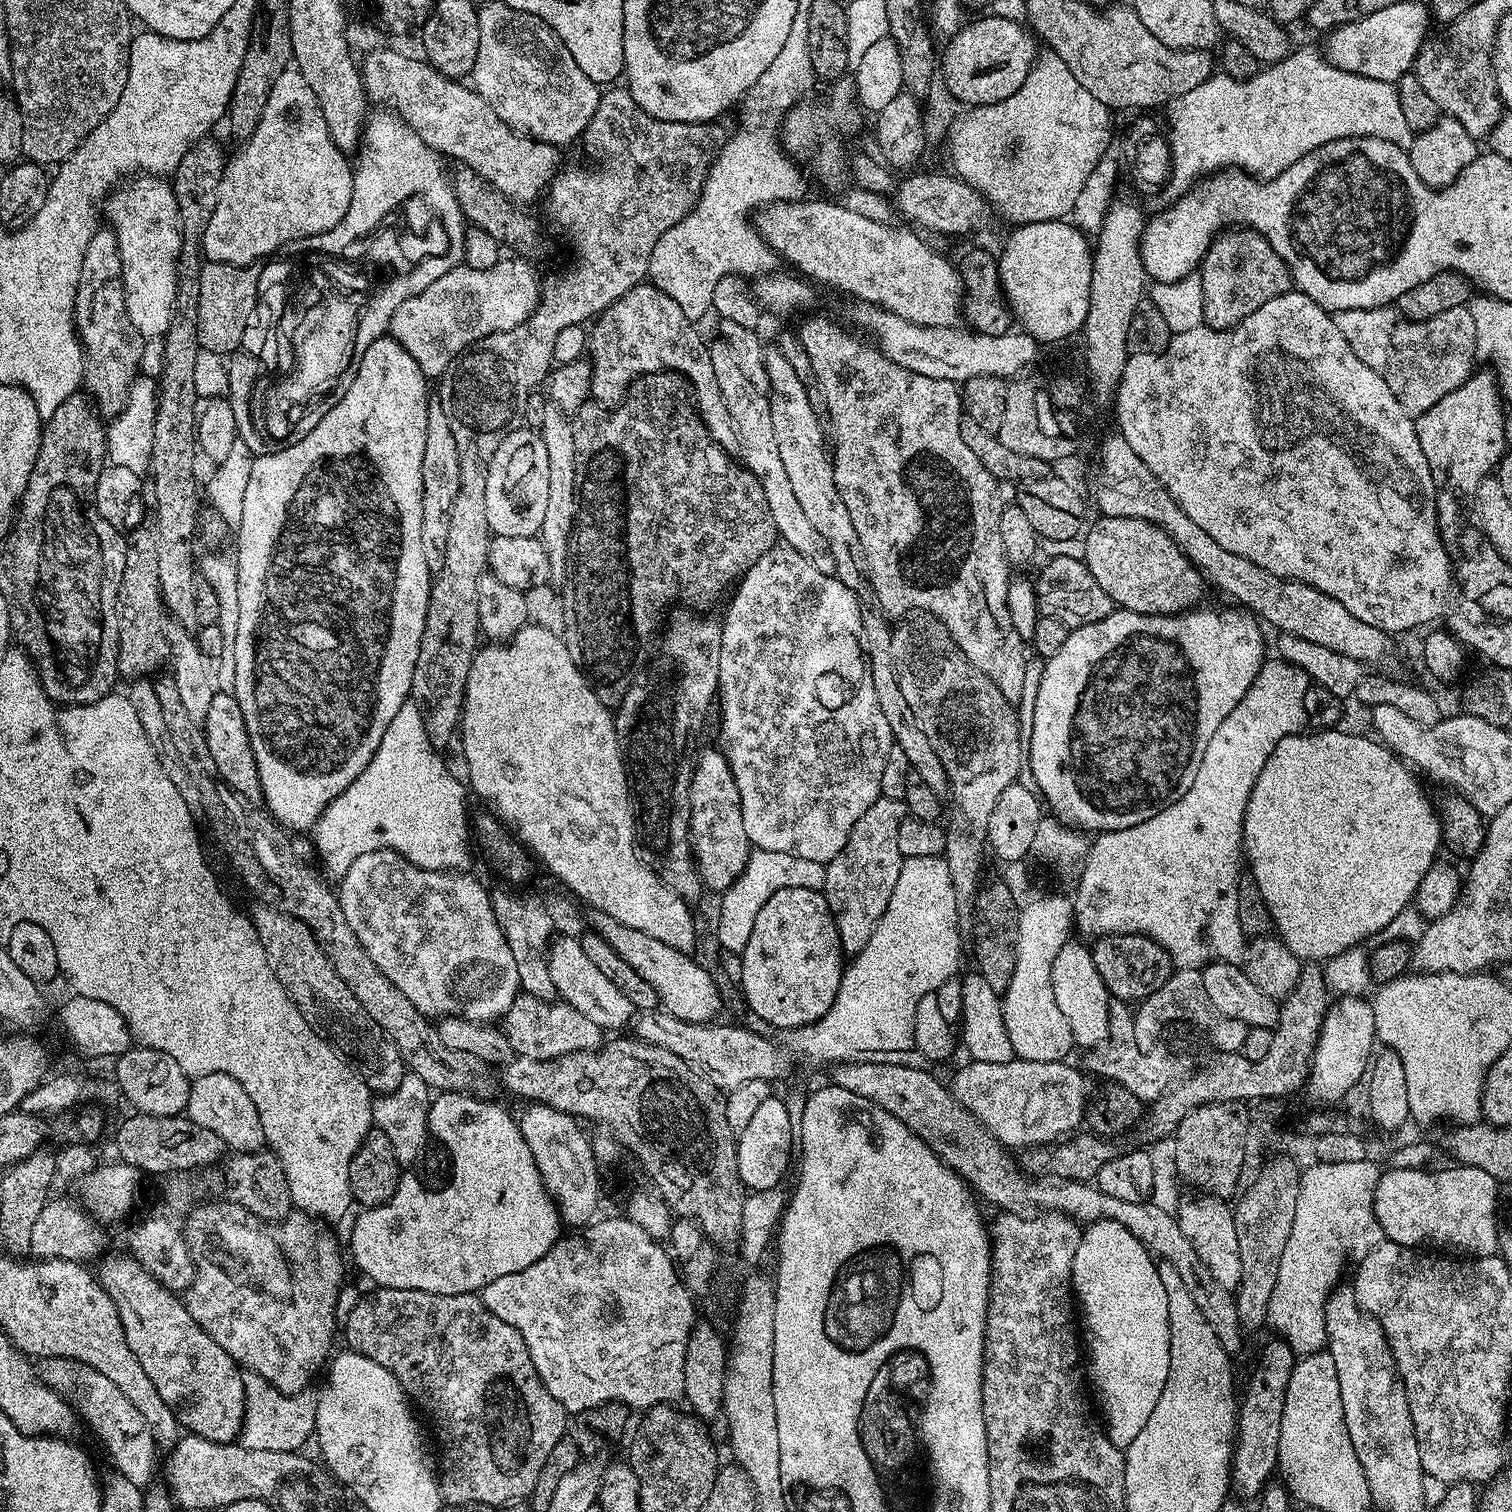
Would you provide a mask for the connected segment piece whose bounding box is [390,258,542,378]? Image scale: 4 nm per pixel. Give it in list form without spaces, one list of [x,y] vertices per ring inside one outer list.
[[[502,258],[492,268],[477,268],[475,266],[457,266],[451,268],[442,278],[430,282],[421,292],[402,302],[395,310],[390,327],[392,339],[418,362],[425,377],[439,378],[482,338],[495,332],[509,332],[524,324],[532,317],[542,297],[542,280],[536,277],[536,272],[531,268],[529,261],[524,258]]]

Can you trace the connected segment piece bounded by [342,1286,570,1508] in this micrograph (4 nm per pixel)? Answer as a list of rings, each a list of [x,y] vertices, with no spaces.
[[[379,1286],[371,1289],[373,1292],[361,1295],[360,1300],[354,1306],[350,1318],[342,1321],[342,1340],[353,1352],[360,1352],[366,1358],[386,1366],[398,1378],[404,1395],[421,1413],[425,1412],[430,1419],[436,1423],[436,1440],[440,1443],[440,1468],[438,1464],[438,1479],[440,1482],[440,1499],[445,1505],[448,1504],[489,1504],[492,1508],[511,1506],[517,1502],[524,1502],[531,1497],[534,1490],[534,1482],[538,1482],[538,1474],[546,1466],[546,1457],[550,1450],[558,1446],[558,1442],[565,1439],[568,1428],[569,1413],[564,1407],[546,1390],[544,1383],[538,1378],[534,1370],[534,1362],[530,1360],[530,1350],[522,1338],[522,1334],[513,1324],[507,1324],[494,1315],[484,1304],[479,1295],[471,1292],[462,1294],[434,1294],[426,1290],[402,1290],[401,1288],[381,1288]]]

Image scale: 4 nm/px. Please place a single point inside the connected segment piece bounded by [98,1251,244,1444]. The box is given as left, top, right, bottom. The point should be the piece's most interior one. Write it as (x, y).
(204, 1387)

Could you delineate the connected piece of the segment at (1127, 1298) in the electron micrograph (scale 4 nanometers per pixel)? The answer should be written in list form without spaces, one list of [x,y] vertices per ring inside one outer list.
[[[1095,1220],[1080,1233],[1080,1242],[1078,1250],[1074,1254],[1074,1266],[1072,1267],[1072,1292],[1078,1301],[1079,1311],[1080,1308],[1084,1311],[1083,1331],[1084,1328],[1088,1331],[1088,1344],[1086,1340],[1087,1379],[1090,1381],[1091,1387],[1092,1384],[1096,1387],[1096,1396],[1100,1399],[1100,1408],[1104,1411],[1105,1421],[1103,1420],[1103,1423],[1106,1425],[1108,1437],[1114,1442],[1114,1446],[1126,1450],[1130,1446],[1130,1442],[1134,1442],[1134,1438],[1138,1438],[1142,1426],[1146,1426],[1146,1418],[1150,1418],[1154,1406],[1158,1406],[1158,1398],[1162,1398],[1162,1386],[1166,1386],[1166,1378],[1170,1374],[1170,1310],[1166,1310],[1166,1289],[1162,1286],[1157,1261],[1152,1253],[1145,1248],[1144,1243],[1138,1238],[1134,1238],[1134,1234],[1130,1234],[1130,1230],[1126,1230],[1126,1226],[1122,1226],[1113,1220]]]

